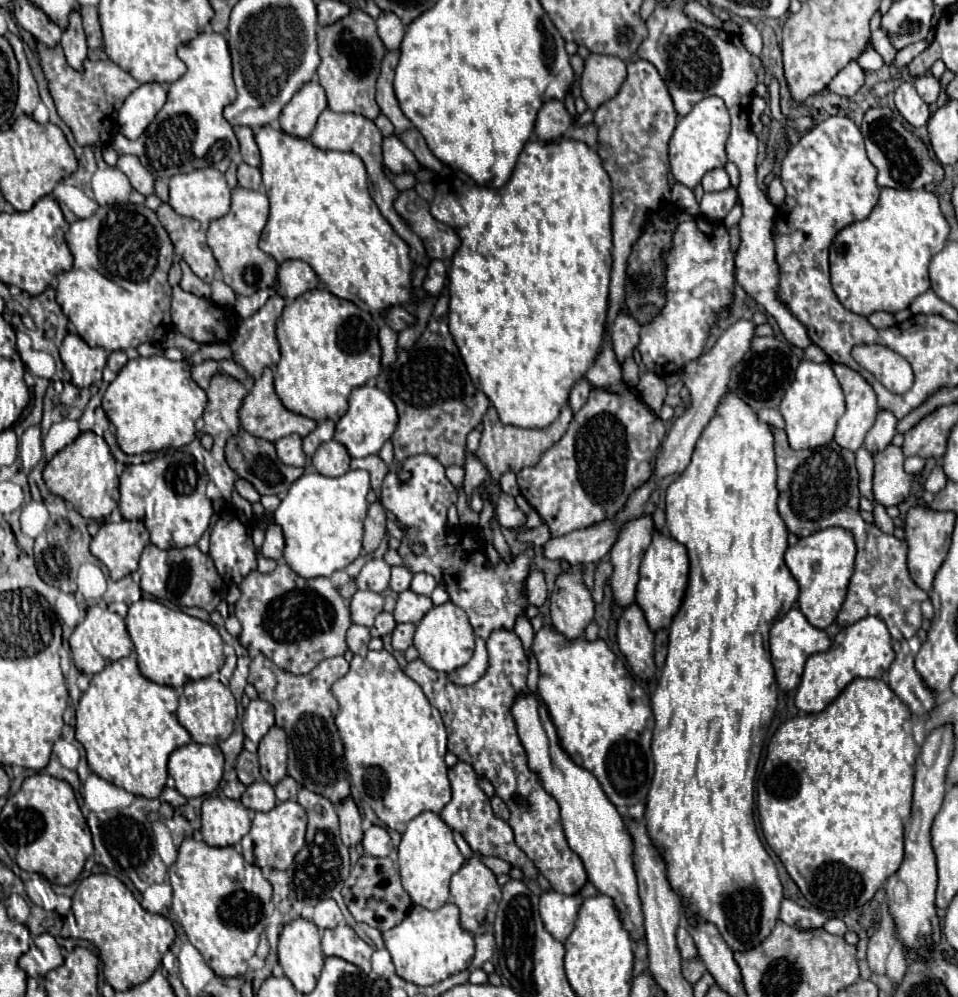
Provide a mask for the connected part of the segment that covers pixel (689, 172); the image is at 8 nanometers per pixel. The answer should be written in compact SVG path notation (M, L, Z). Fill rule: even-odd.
M705 97L701 99L691 113L685 117L679 117L679 123L675 127L675 133L669 141L669 161L671 161L671 173L673 177L687 185L689 189L697 187L707 171L713 171L717 167L725 167L727 155L725 155L725 141L729 137L729 113L719 97Z

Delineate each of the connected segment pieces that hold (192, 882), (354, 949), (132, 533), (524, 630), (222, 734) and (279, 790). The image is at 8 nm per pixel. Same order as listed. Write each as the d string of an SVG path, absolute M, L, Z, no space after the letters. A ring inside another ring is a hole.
M189 837L179 847L179 857L169 869L169 879L173 890L169 917L171 915L175 922L181 923L191 945L203 955L203 959L207 959L207 963L211 963L217 977L235 979L245 975L259 937L265 931L265 905L271 901L271 885L261 875L261 869L247 863L235 847L209 847L207 843Z
M345 923L337 925L335 929L325 929L323 933L323 955L325 957L341 957L361 967L365 973L369 973L371 953L373 949Z
M118 508L102 524L91 541L91 553L109 569L109 577L117 581L139 567L139 557L149 543L149 533L141 521L125 521Z
M519 615L516 618L514 632L521 639L525 653L529 658L532 654L531 645L535 634L530 620L525 615Z
M205 677L199 681L189 681L183 687L183 695L179 699L179 709L177 709L177 719L179 723L189 731L191 739L195 743L205 743L205 745L219 745L225 741L231 731L233 723L237 717L237 703L229 687L225 687L219 679L215 677Z
M287 775L283 781L277 783L275 787L275 795L277 795L277 801L287 801L287 799L297 799L297 783Z

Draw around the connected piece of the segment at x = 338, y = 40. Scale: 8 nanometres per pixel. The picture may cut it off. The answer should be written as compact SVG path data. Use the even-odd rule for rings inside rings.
M353 9L347 17L335 21L329 27L319 29L317 41L321 55L317 77L327 93L329 109L337 113L357 113L373 121L379 115L379 109L375 105L375 83L379 77L379 67L385 59L385 47L377 35L375 21L367 13ZM361 93L369 95L369 107L361 107L357 103L357 97Z

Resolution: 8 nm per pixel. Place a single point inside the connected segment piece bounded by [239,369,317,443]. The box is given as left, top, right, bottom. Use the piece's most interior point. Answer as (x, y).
(263, 415)

